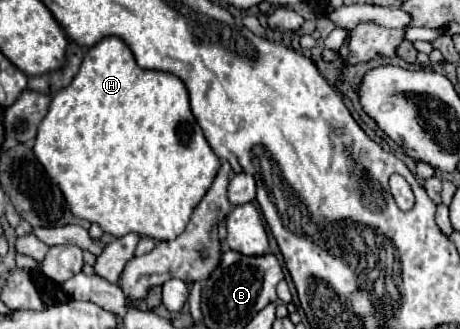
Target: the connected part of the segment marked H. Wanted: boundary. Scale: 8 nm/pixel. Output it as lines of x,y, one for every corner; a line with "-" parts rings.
107,36
101,42
97,42
93,48
89,48
85,58
83,58
83,62
81,62
79,74
73,78
73,82
67,88
59,90
53,96
49,112
43,118
43,122
39,124
39,132
37,132
37,138
35,138
33,152
35,152
37,160
43,164
45,172
49,174
49,178
53,178
53,182
57,182
57,186
61,186
61,192
65,194
69,210
71,210
71,214
75,218
85,218
89,222
95,222
95,224
99,224
103,228
103,232
107,232
111,236
117,236
117,238
121,238
121,236
125,236
129,232
135,232
139,236
149,236
155,242
173,240
185,230
193,208
201,202
201,198
205,196
205,192
213,184
213,178
215,178
215,174
219,170
219,158
215,156
213,148
209,146
209,142
203,136
203,130
199,128
199,124
195,122
195,118
191,114
189,94
187,94
185,84
175,74
139,68
135,58
133,58
133,54
131,54
131,50
129,50
129,46
117,36

